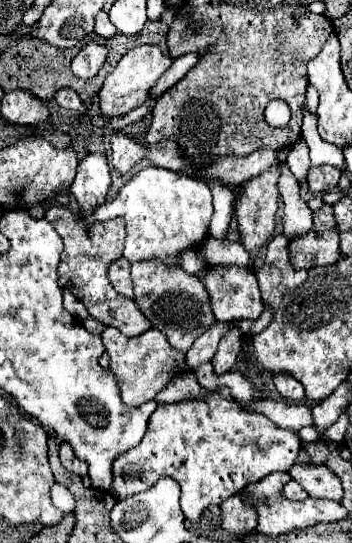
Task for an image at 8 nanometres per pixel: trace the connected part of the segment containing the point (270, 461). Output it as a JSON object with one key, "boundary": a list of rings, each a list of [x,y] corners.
{"boundary":[[[223,387],[202,399],[162,403],[152,413],[140,445],[114,461],[110,491],[122,501],[146,491],[162,477],[172,477],[182,489],[184,517],[196,523],[210,505],[222,505],[234,491],[242,491],[274,471],[288,471],[296,463],[300,443],[296,431],[274,427],[266,415],[240,409],[230,389]]]}

